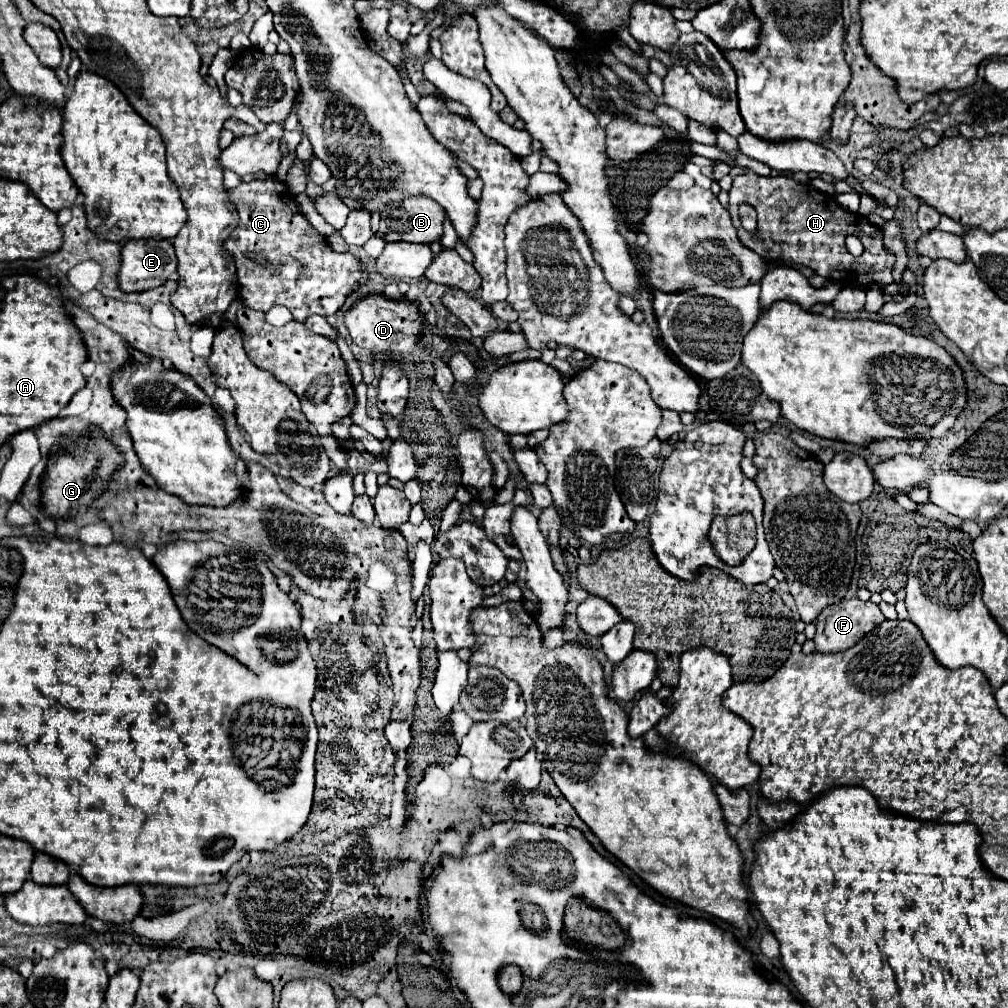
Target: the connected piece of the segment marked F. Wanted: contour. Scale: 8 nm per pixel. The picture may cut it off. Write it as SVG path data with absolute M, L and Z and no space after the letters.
M842 599L840 603L826 607L820 613L820 619L816 619L816 651L818 653L840 653L846 651L850 647L854 647L866 633L870 633L872 629L876 629L880 623L884 623L886 617L882 615L880 607L874 605L872 601L862 603L860 599Z

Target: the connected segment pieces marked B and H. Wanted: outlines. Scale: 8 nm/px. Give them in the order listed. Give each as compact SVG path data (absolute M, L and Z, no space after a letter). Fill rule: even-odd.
M408 197L402 203L388 205L382 211L378 237L386 243L428 243L440 241L444 235L444 209L428 197Z
M754 171L738 175L730 189L730 215L738 231L740 243L758 253L764 261L794 261L804 267L810 267L816 275L830 279L840 285L890 285L892 283L892 265L896 257L882 243L882 229L872 225L860 213L850 213L838 207L830 195L816 191L810 185L802 185L790 177L760 177ZM748 203L758 213L758 233L750 235L742 229L738 207ZM856 235L864 243L864 253L854 257L846 251L844 239Z

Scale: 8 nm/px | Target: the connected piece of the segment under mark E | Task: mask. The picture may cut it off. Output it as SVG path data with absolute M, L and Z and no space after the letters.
M140 239L122 245L118 287L124 293L160 287L172 273L176 273L176 255L168 239Z

